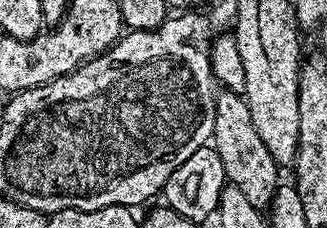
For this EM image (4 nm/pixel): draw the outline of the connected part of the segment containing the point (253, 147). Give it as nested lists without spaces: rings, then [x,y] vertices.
[[[218,90],[215,95],[215,125],[211,145],[219,153],[219,161],[223,161],[226,180],[251,205],[258,209],[268,208],[273,194],[277,192],[279,180],[277,171],[279,164],[273,160],[267,145],[263,145],[263,137],[255,133],[255,125],[251,121],[251,109],[247,105],[244,94],[236,91]]]

